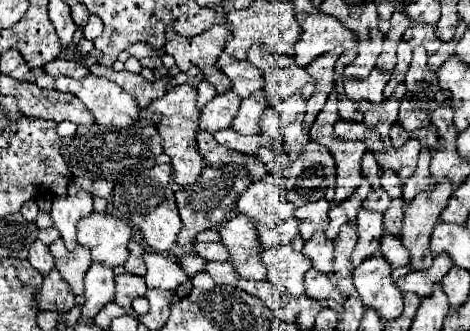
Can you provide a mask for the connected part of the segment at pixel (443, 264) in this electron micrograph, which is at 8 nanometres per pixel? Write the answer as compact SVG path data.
M437 256L433 266L425 272L413 272L413 268L403 266L395 268L391 276L395 278L395 284L401 292L413 292L421 298L429 298L433 294L433 286L443 280L443 276L449 272L451 266L453 262L449 260L449 256Z

